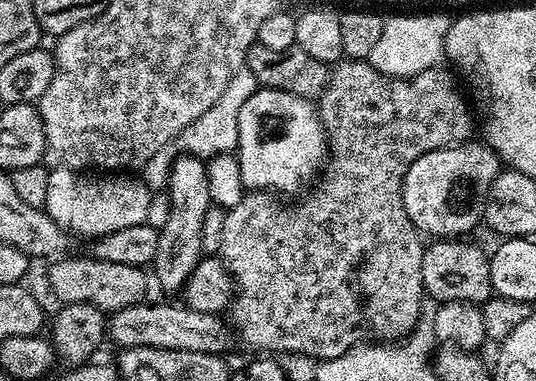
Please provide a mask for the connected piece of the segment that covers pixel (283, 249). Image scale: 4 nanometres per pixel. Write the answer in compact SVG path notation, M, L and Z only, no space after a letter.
M342 59L330 71L327 86L319 97L319 115L321 126L325 129L327 141L327 163L316 181L317 189L306 198L302 204L293 204L284 208L276 204L274 197L264 190L250 191L239 202L239 206L225 212L223 234L219 249L220 259L229 272L232 283L235 285L235 295L227 309L228 319L232 327L241 335L241 340L249 348L258 348L261 354L281 354L277 352L290 352L293 356L310 356L313 362L339 358L349 348L353 348L366 339L365 332L370 332L372 339L377 342L397 342L408 337L417 324L418 318L423 315L421 300L426 299L423 286L423 254L425 244L423 236L407 218L407 210L403 206L403 182L410 166L423 154L440 148L453 148L456 144L466 143L469 136L475 132L475 120L469 117L469 108L453 81L452 71L444 72L444 67L428 68L419 74L402 78L399 76L385 76L375 70L366 61Z

